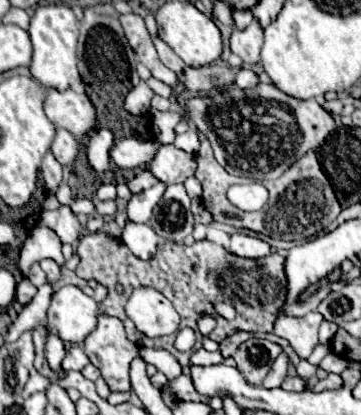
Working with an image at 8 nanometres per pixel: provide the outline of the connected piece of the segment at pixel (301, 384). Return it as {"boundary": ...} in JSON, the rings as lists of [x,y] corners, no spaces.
{"boundary":[[[297,374],[295,376],[287,376],[285,382],[281,384],[283,390],[291,390],[291,392],[303,392],[307,386],[309,386],[309,382],[305,378],[297,376]]]}

